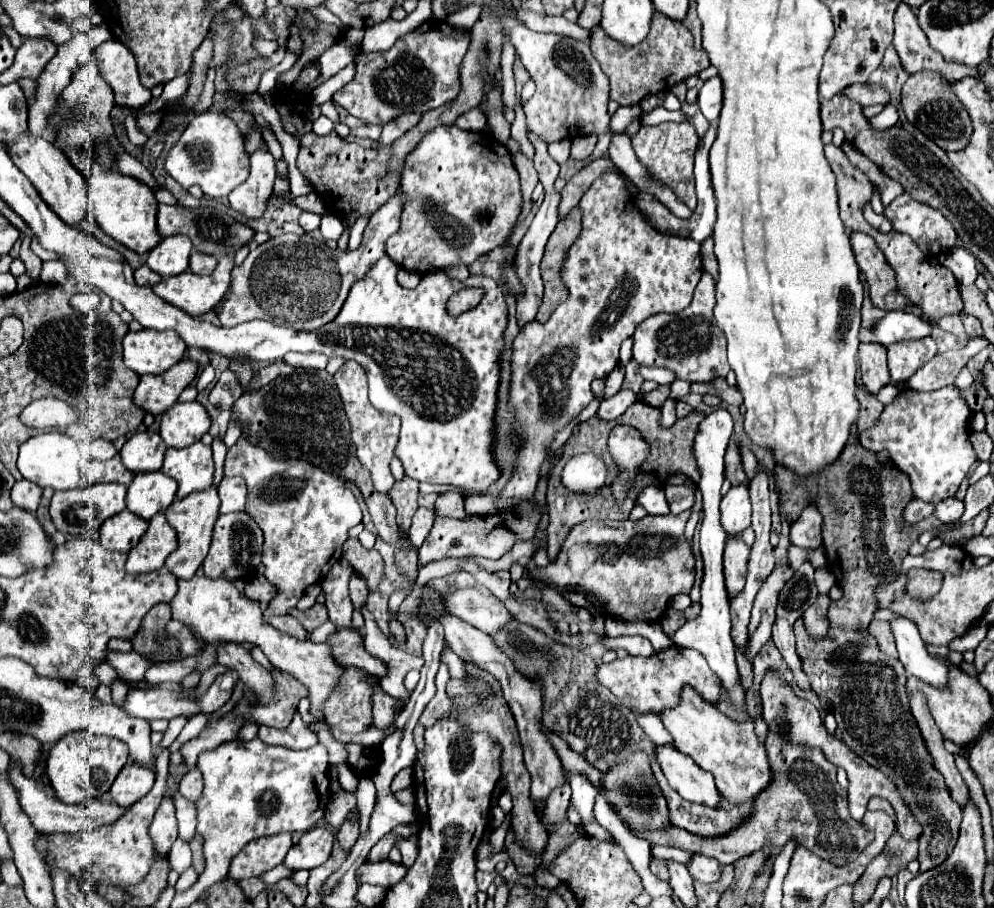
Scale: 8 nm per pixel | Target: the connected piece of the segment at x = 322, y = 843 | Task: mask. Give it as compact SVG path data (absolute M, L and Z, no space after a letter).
M309 829L288 851L284 862L293 870L311 870L321 865L333 849L333 835L327 829Z

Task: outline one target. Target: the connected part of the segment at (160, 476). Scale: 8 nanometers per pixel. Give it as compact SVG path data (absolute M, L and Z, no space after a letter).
M163 471L137 473L127 487L127 509L149 521L155 513L165 511L173 503L175 493L175 479Z

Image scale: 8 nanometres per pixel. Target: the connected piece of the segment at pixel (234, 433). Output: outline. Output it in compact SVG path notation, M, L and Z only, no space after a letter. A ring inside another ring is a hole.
M231 417L231 421L229 421L229 429L227 429L227 435L225 435L225 447L233 447L237 441L239 441L239 437L241 437L241 431L237 431L237 423L235 423L235 419Z

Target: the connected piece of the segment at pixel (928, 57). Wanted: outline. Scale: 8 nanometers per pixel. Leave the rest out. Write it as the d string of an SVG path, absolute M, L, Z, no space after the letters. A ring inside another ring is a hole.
M901 1L895 11L893 45L901 57L903 67L909 73L915 73L921 69L931 69L931 71L941 73L949 81L957 81L967 75L975 75L975 71L977 71L975 67L967 69L967 65L949 63L935 49L931 49L925 33L921 31L921 27L917 23L913 9L905 1Z

